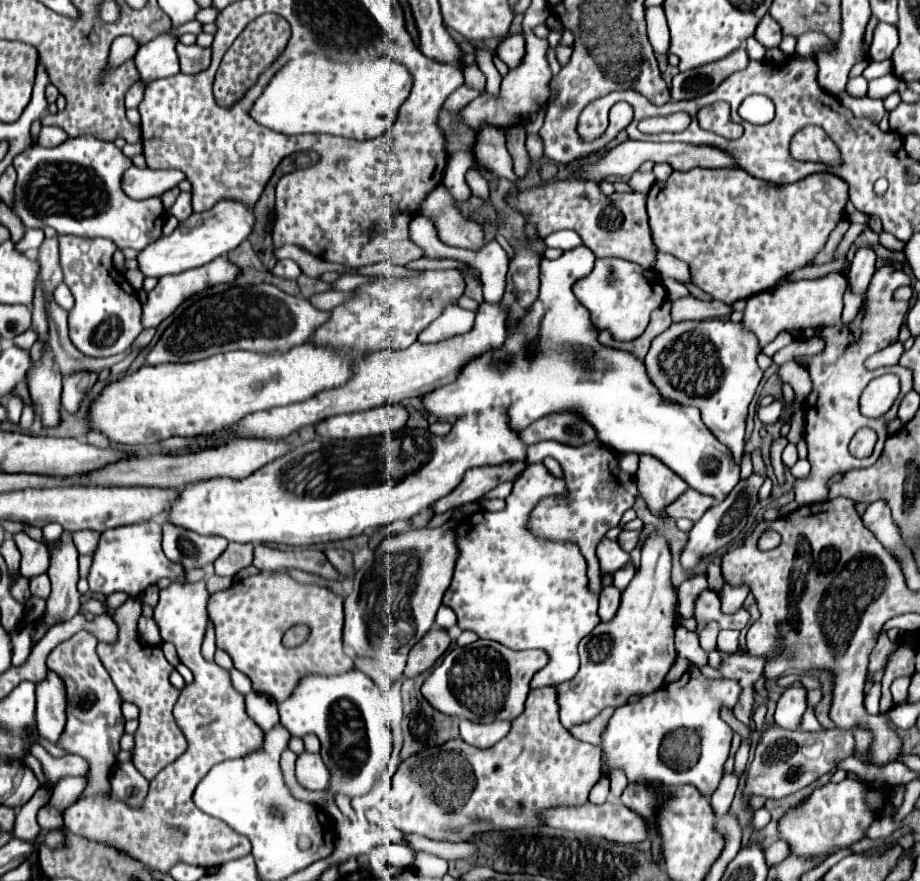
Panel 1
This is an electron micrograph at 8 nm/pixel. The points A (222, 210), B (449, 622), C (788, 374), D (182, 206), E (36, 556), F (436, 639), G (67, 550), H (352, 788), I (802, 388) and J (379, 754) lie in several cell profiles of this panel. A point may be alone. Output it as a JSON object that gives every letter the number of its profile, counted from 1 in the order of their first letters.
{"A":1,"B":2,"C":3,"D":4,"E":5,"F":6,"G":7,"H":8,"I":3,"J":8}

